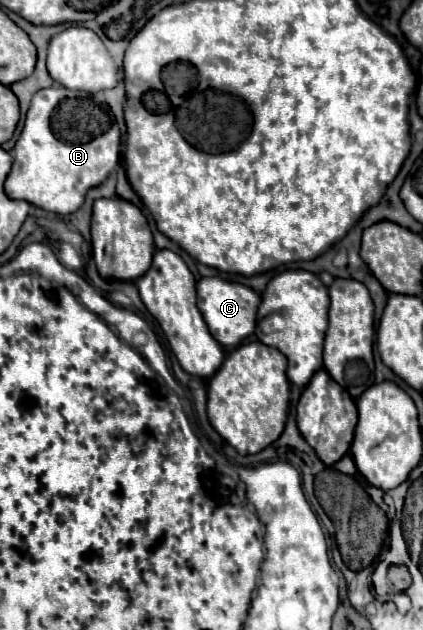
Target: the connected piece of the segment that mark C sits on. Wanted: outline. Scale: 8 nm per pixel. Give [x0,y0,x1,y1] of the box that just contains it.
[197,276,261,346]

